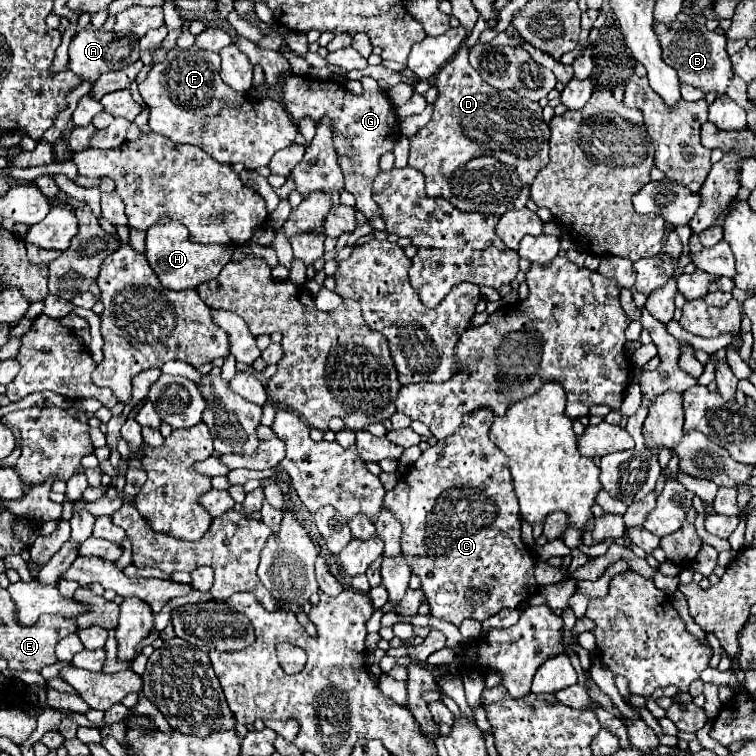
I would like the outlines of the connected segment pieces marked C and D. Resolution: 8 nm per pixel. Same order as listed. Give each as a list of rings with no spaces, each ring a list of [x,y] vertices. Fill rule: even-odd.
[[[488,408],[466,414],[460,428],[446,440],[438,440],[432,448],[424,450],[422,456],[402,472],[398,484],[384,496],[384,506],[402,524],[402,554],[422,582],[422,592],[430,604],[432,616],[456,626],[460,626],[464,618],[482,622],[504,606],[516,608],[528,602],[538,588],[534,558],[520,538],[522,520],[506,456],[502,456],[488,438],[492,420],[494,414]]]
[[[464,44],[448,64],[436,76],[438,98],[434,102],[432,120],[418,130],[410,140],[410,160],[408,164],[426,176],[426,194],[440,196],[448,200],[462,212],[482,212],[502,216],[508,210],[524,208],[530,200],[530,184],[536,174],[548,164],[548,138],[550,128],[542,120],[542,108],[538,102],[526,100],[516,92],[498,92],[486,84],[478,72],[468,62],[468,52]]]

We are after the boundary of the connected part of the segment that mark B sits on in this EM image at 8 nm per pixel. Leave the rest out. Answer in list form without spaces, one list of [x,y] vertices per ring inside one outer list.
[[[670,22],[670,24],[654,24],[658,40],[662,44],[662,58],[666,64],[676,68],[680,80],[684,84],[692,84],[700,88],[704,94],[716,92],[718,96],[726,94],[726,88],[734,76],[730,56],[726,52],[726,36],[718,32],[710,32],[702,22]]]

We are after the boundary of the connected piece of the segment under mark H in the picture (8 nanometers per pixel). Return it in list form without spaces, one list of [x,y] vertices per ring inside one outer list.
[[[170,220],[166,224],[158,222],[152,228],[148,228],[146,260],[150,262],[162,286],[170,290],[188,290],[188,288],[196,288],[206,280],[212,280],[214,276],[218,276],[222,266],[230,262],[230,256],[232,250],[228,246],[220,246],[220,244],[204,246],[192,242],[188,238],[188,230],[184,228],[184,224],[178,224],[176,220]]]

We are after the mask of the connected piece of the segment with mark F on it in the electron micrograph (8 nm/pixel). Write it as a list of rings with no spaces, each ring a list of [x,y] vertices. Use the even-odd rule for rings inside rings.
[[[178,46],[172,48],[164,62],[158,62],[148,72],[146,80],[138,86],[140,96],[150,108],[150,128],[156,134],[162,134],[170,138],[176,144],[194,144],[208,152],[214,160],[224,164],[236,164],[242,162],[248,170],[256,170],[260,166],[268,166],[274,152],[286,148],[292,144],[294,136],[298,134],[292,118],[288,116],[286,108],[272,98],[266,100],[250,100],[244,92],[234,92],[230,86],[226,86],[220,78],[220,56],[208,50],[202,50],[198,46],[190,46],[186,50],[180,50]],[[226,96],[240,96],[240,106],[226,104]]]

